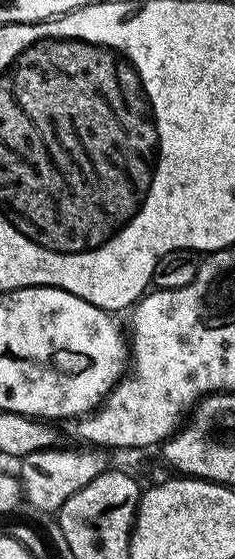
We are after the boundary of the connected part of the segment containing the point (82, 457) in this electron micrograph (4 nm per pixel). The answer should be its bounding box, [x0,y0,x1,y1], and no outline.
[18,445,110,513]

